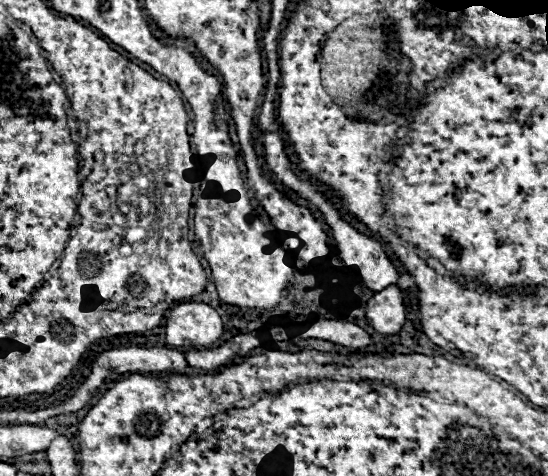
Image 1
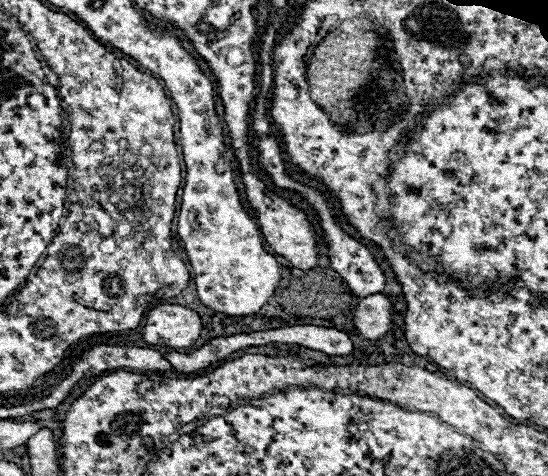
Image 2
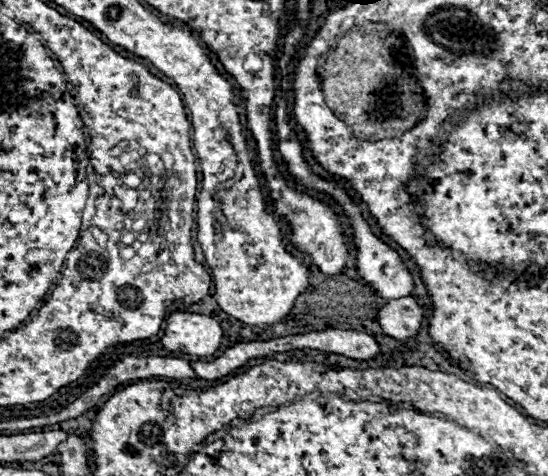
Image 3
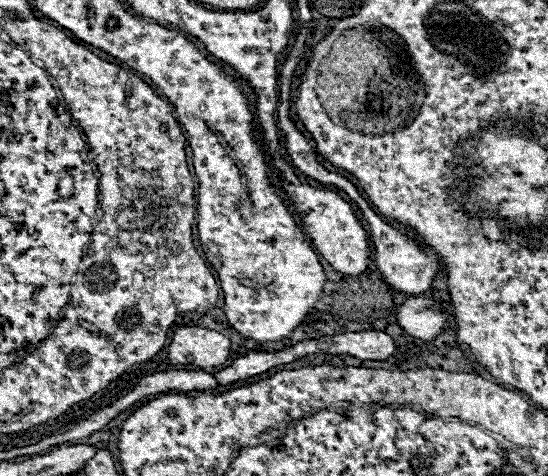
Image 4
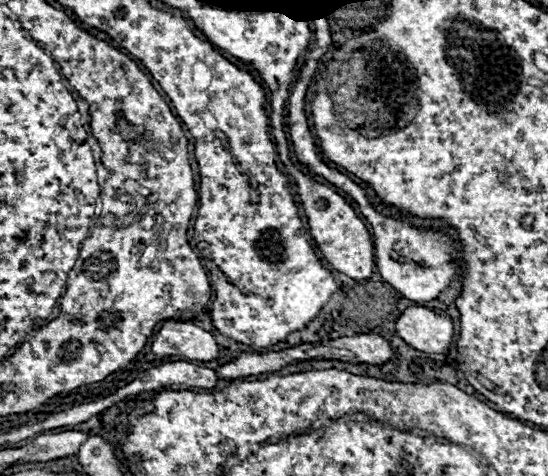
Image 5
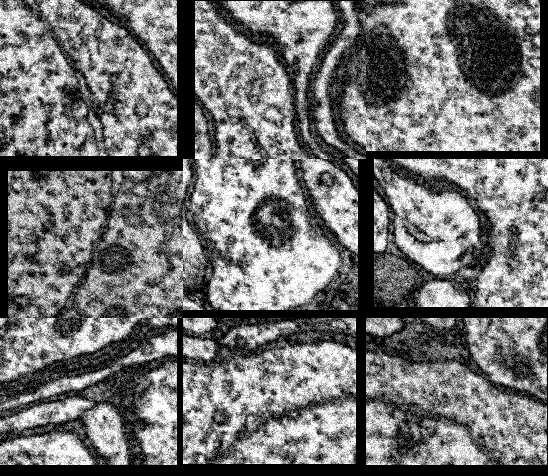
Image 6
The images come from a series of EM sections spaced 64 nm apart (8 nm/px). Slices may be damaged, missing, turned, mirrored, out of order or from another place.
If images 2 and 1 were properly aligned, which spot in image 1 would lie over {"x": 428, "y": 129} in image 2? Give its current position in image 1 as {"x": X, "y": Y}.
{"x": 442, "y": 119}

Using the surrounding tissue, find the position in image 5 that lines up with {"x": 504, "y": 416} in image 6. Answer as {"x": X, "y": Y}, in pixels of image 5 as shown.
{"x": 503, "y": 442}

